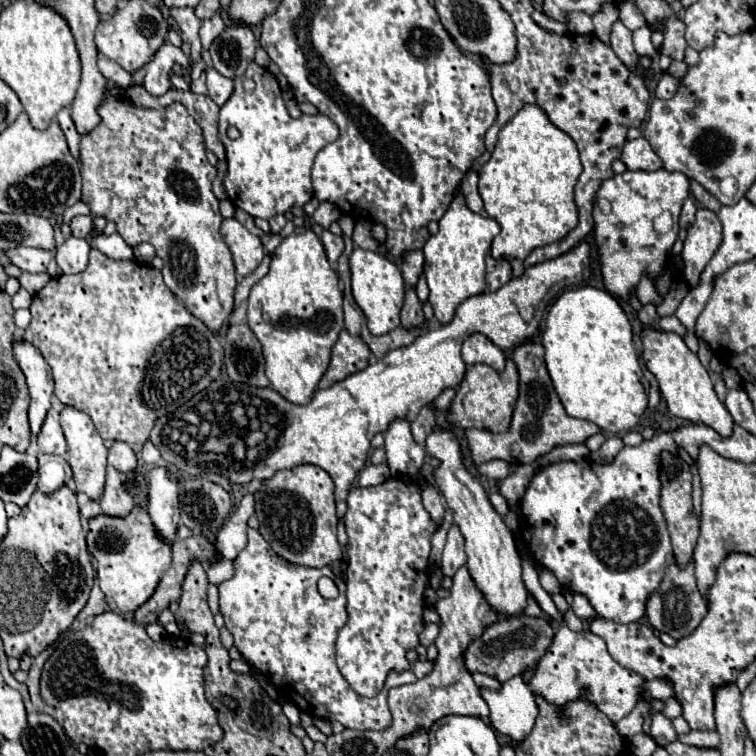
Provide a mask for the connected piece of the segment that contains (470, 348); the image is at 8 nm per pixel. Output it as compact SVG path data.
M477 332L465 338L461 354L463 354L463 360L465 360L467 366L487 364L487 366L495 368L497 372L501 372L505 368L505 354L503 354L503 350L497 348L487 336L477 334Z

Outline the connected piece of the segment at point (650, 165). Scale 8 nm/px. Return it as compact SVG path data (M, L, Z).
M641 136L637 140L627 140L623 146L621 160L629 170L659 170L663 168L661 158L655 154L651 144Z

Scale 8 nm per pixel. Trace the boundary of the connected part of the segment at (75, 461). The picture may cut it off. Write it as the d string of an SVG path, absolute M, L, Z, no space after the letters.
M63 406L59 412L59 422L67 438L67 462L73 468L73 480L77 484L77 492L85 492L91 500L99 500L103 494L105 466L107 466L107 448L103 444L103 438L95 430L91 418L85 412L79 412L77 408Z

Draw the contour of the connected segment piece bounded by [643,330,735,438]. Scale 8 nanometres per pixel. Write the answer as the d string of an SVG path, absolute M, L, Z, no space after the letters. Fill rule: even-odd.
M645 330L643 332L643 362L653 372L653 376L659 382L661 394L667 402L669 414L677 418L685 418L693 424L705 424L719 432L723 438L731 436L733 432L733 418L725 404L717 398L713 390L713 382L709 378L709 372L701 366L697 354L693 354L681 336L673 332L661 332L661 330Z

